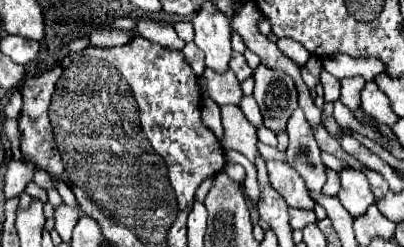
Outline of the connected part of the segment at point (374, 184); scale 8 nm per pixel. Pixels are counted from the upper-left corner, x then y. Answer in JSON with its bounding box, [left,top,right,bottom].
[353,165,387,201]

